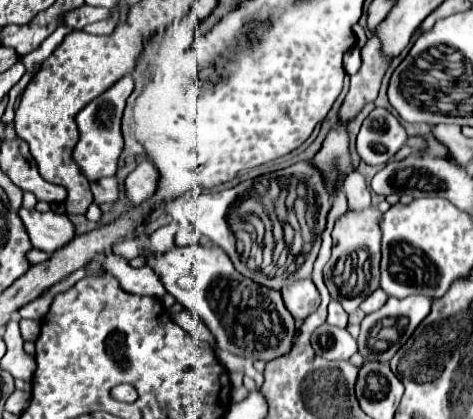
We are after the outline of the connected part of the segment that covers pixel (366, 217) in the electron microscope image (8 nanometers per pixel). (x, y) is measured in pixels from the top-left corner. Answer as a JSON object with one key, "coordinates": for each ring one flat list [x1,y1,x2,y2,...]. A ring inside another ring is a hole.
{"coordinates":[[367,209,363,213,347,211,333,229,333,255,325,267,335,267,341,257,349,257,359,249,367,249,371,263,373,263,373,279,371,291,377,289,379,283,379,245,381,245,381,231,379,231,379,217,381,213,375,209]]}

